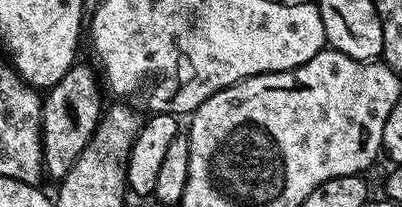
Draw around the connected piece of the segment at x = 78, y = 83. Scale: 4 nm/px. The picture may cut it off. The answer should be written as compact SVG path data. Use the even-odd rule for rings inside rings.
M82 61L74 62L72 69L68 71L53 87L48 88L41 105L41 153L43 167L53 181L60 181L75 165L79 153L91 141L95 133L97 123L103 114L103 102L101 103L102 84L99 75Z

